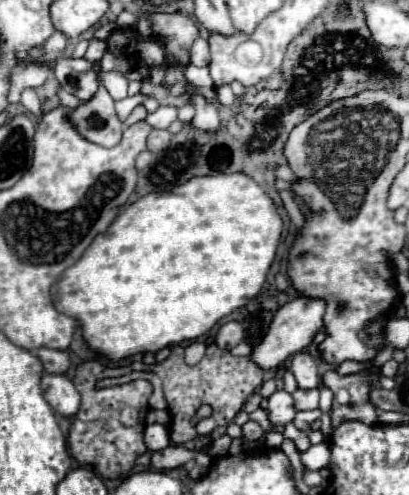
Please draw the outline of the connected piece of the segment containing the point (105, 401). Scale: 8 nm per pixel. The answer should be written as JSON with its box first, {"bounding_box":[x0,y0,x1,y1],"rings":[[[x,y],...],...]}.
{"bounding_box":[68,361,150,479],"rings":[[[86,361],[76,369],[74,387],[80,391],[82,405],[76,417],[72,419],[68,449],[72,457],[80,465],[94,465],[98,473],[106,479],[126,477],[134,467],[136,457],[146,451],[144,445],[144,419],[146,419],[146,403],[150,397],[148,381],[134,381],[120,387],[94,389],[96,379],[92,375],[102,375],[104,367],[98,361]]]}

